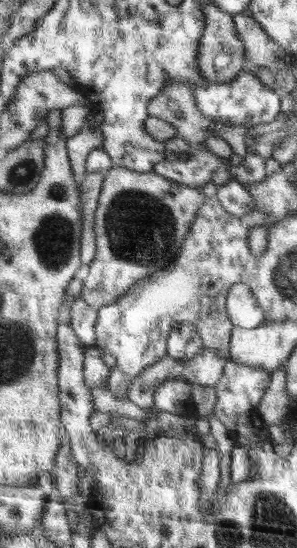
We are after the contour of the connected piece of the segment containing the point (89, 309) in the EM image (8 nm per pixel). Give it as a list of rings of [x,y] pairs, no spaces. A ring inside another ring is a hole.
[[[81,297],[71,301],[69,309],[69,323],[74,329],[76,336],[83,346],[93,346],[96,342],[96,319],[98,317],[98,309],[89,305]]]

